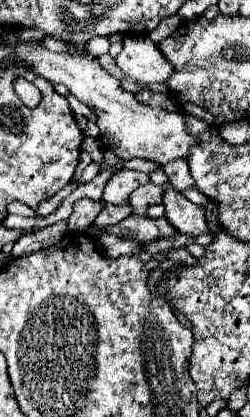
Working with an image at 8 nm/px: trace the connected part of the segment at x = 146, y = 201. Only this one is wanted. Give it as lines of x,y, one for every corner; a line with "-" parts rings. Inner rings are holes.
146,183
130,195
130,205
134,213
146,213
150,205
158,205
158,203
162,203
162,187
154,183

